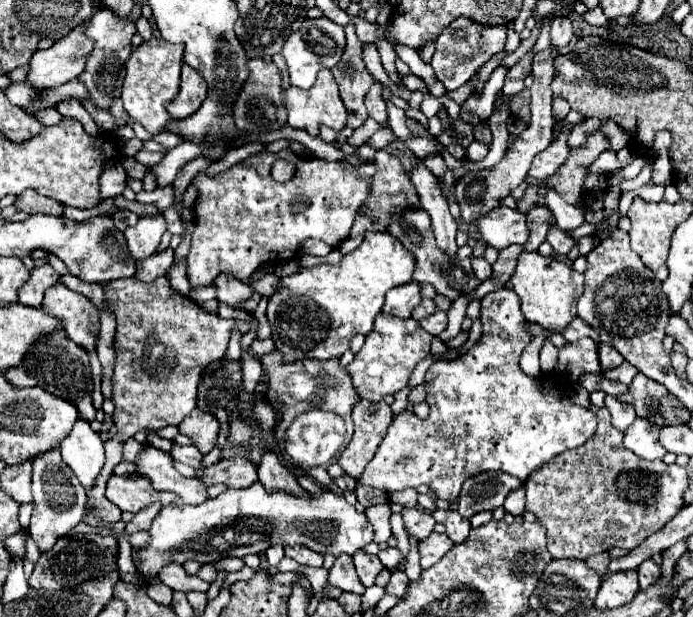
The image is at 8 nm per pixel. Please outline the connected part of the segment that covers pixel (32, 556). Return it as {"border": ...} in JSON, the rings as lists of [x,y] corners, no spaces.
{"border":[[[21,527],[21,531],[27,535],[27,541],[25,541],[25,557],[35,565],[40,557],[40,551],[35,544],[35,541],[29,537],[29,529],[27,529],[27,527]]]}

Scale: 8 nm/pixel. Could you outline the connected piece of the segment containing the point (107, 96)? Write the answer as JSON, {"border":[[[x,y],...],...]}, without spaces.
{"border":[[[101,9],[89,19],[85,33],[91,39],[95,39],[95,49],[93,49],[91,59],[87,61],[87,67],[85,67],[85,71],[79,79],[89,89],[91,101],[101,109],[109,109],[111,101],[115,97],[119,97],[119,91],[121,91],[121,85],[123,85],[123,75],[125,75],[123,67],[125,67],[125,61],[129,59],[131,37],[137,33],[137,29],[135,29],[135,23],[131,23],[129,19],[121,19],[113,11]]]}

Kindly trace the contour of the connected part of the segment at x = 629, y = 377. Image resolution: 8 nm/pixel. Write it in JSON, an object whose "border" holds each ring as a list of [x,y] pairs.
{"border":[[[623,363],[623,365],[619,365],[615,371],[607,371],[607,373],[603,373],[603,375],[607,375],[607,379],[615,379],[615,381],[621,381],[621,383],[625,383],[625,385],[629,385],[631,381],[633,381],[633,377],[637,375],[637,371],[635,371],[635,367],[631,367],[631,363]]]}

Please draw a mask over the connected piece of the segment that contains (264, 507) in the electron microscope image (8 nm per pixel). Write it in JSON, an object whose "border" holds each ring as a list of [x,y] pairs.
{"border":[[[257,481],[247,489],[229,489],[215,499],[207,499],[201,505],[187,507],[161,507],[161,513],[155,517],[151,529],[151,539],[145,549],[141,549],[141,557],[137,569],[145,577],[155,577],[159,569],[167,563],[185,563],[187,559],[195,559],[199,563],[215,563],[225,557],[245,557],[249,553],[263,553],[271,545],[303,545],[321,555],[339,557],[341,553],[353,555],[361,547],[373,541],[373,525],[363,513],[357,513],[353,505],[345,501],[343,495],[335,495],[331,489],[323,489],[321,495],[291,495],[283,491],[267,493],[263,485]]]}

